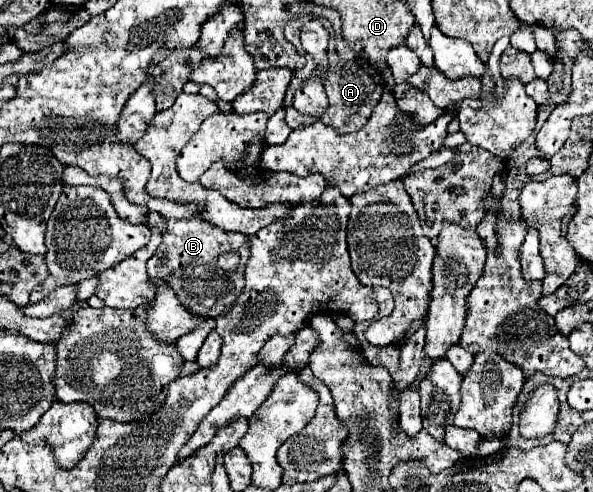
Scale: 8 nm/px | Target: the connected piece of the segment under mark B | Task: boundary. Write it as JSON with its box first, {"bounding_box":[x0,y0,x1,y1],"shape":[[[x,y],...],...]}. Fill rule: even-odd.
{"bounding_box":[147,213,251,317],"shape":[[[157,213],[147,215],[149,227],[159,227],[163,231],[163,241],[155,255],[147,261],[147,273],[151,279],[165,281],[183,307],[199,305],[199,311],[193,311],[203,317],[225,315],[245,287],[245,265],[249,259],[251,239],[241,233],[231,233],[221,227],[215,227],[203,219],[163,219]],[[239,253],[239,269],[235,273],[225,273],[215,265],[217,255]]]}

